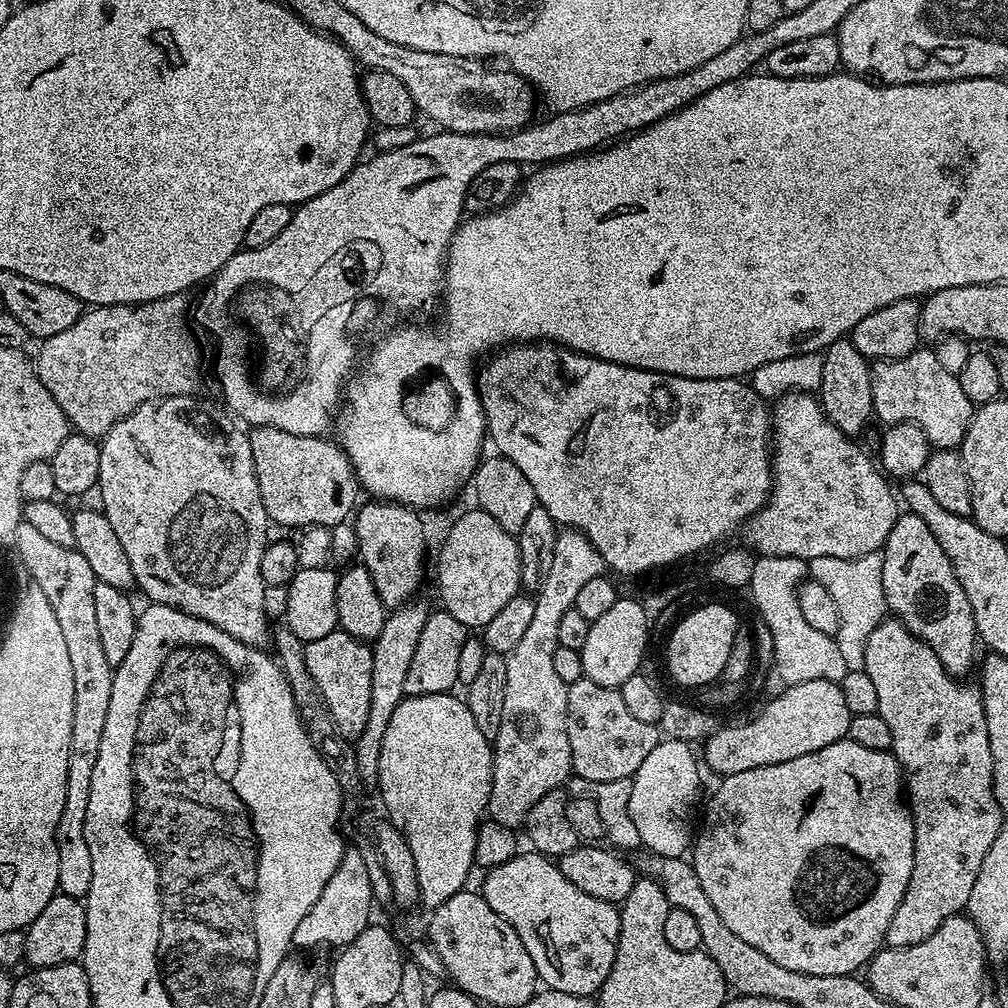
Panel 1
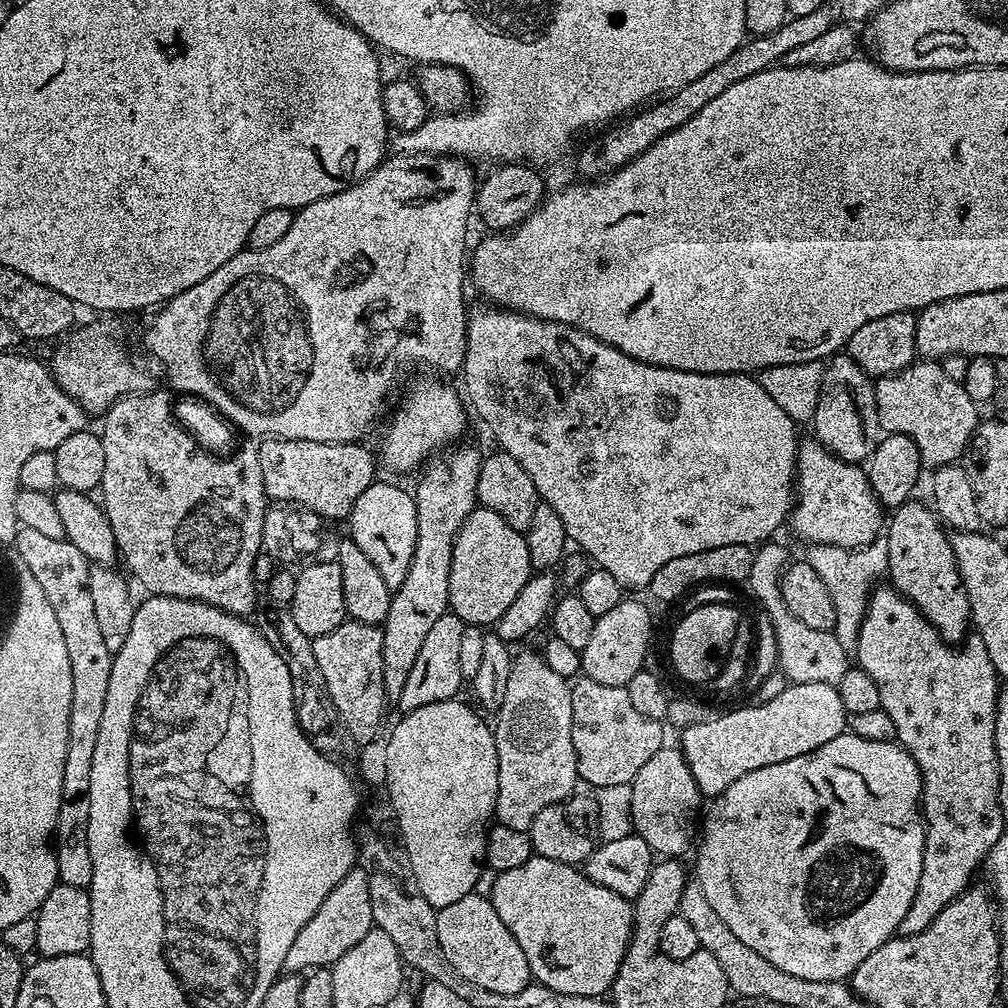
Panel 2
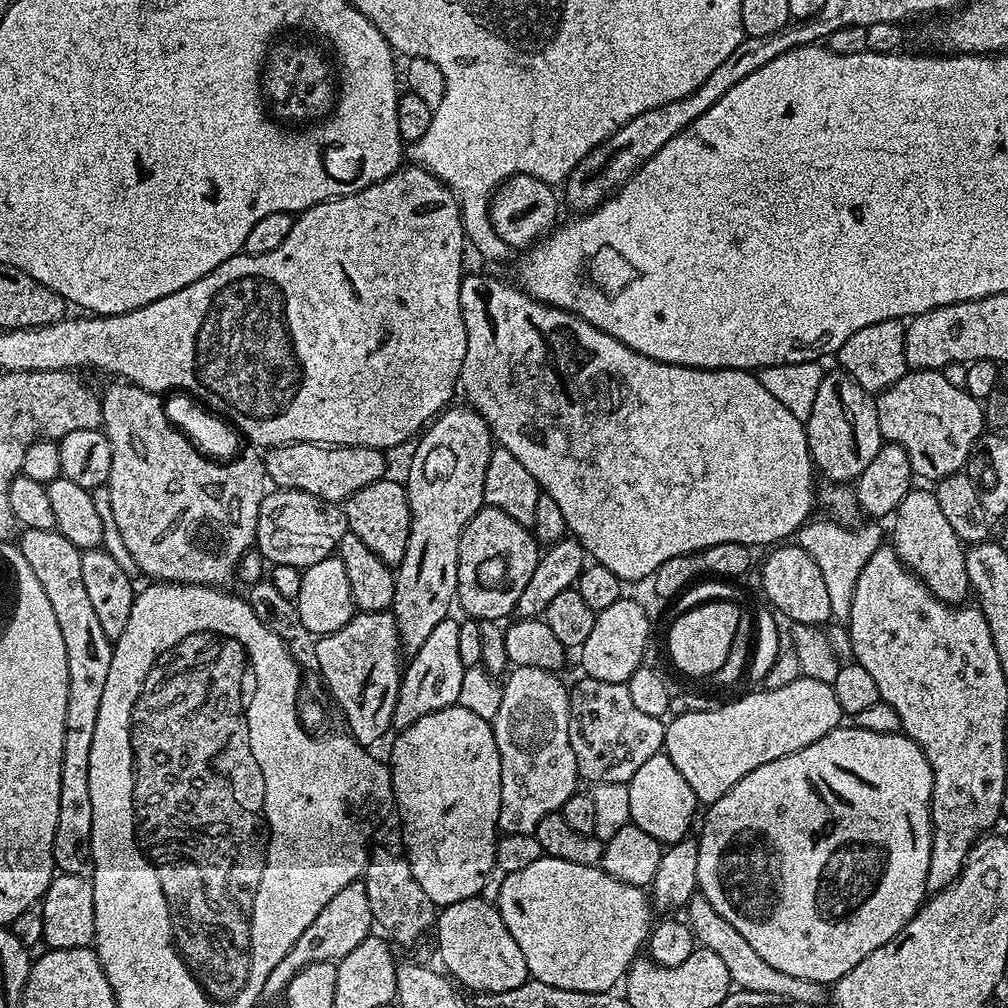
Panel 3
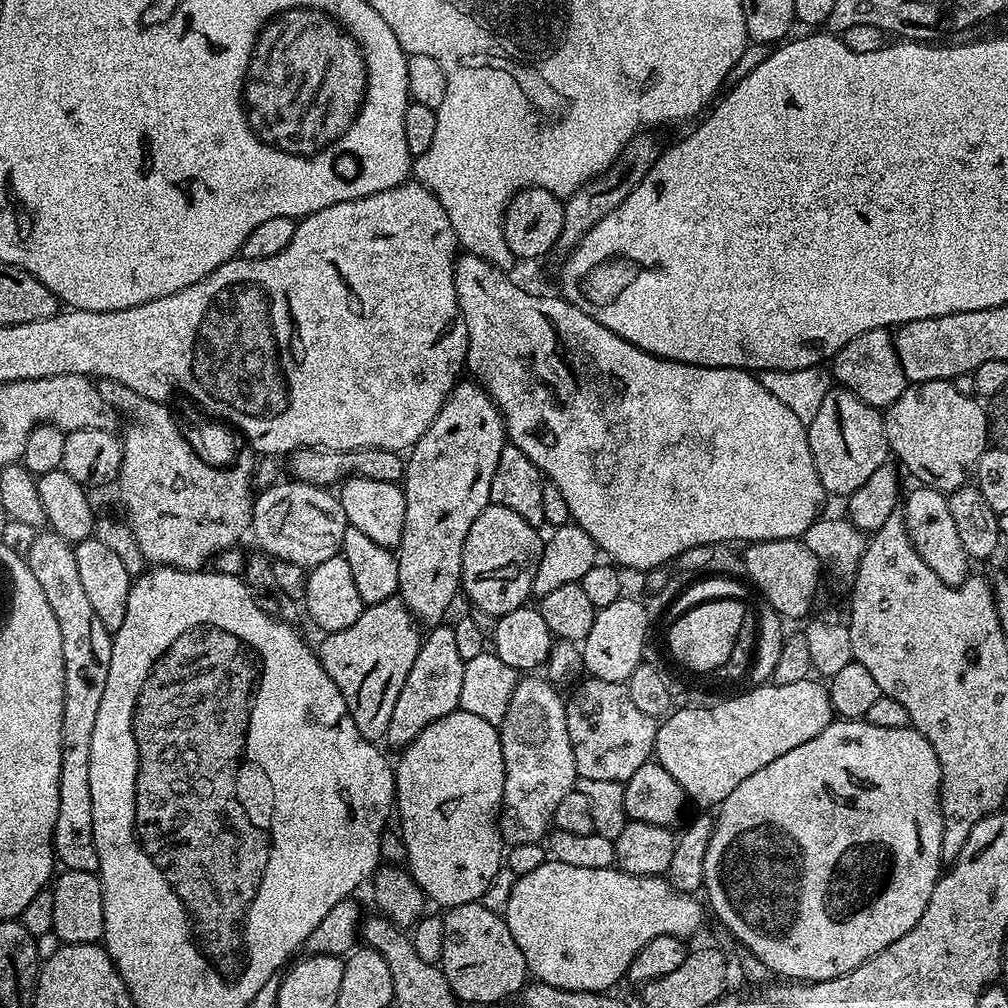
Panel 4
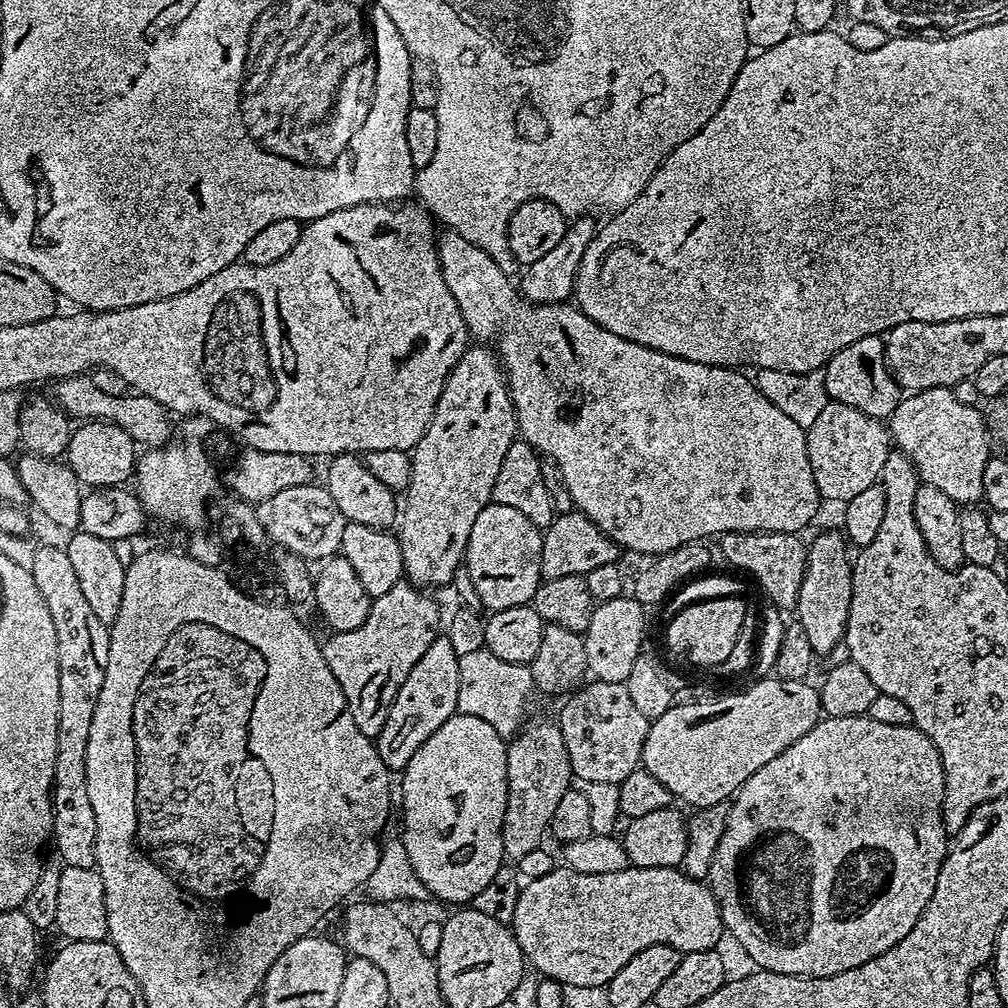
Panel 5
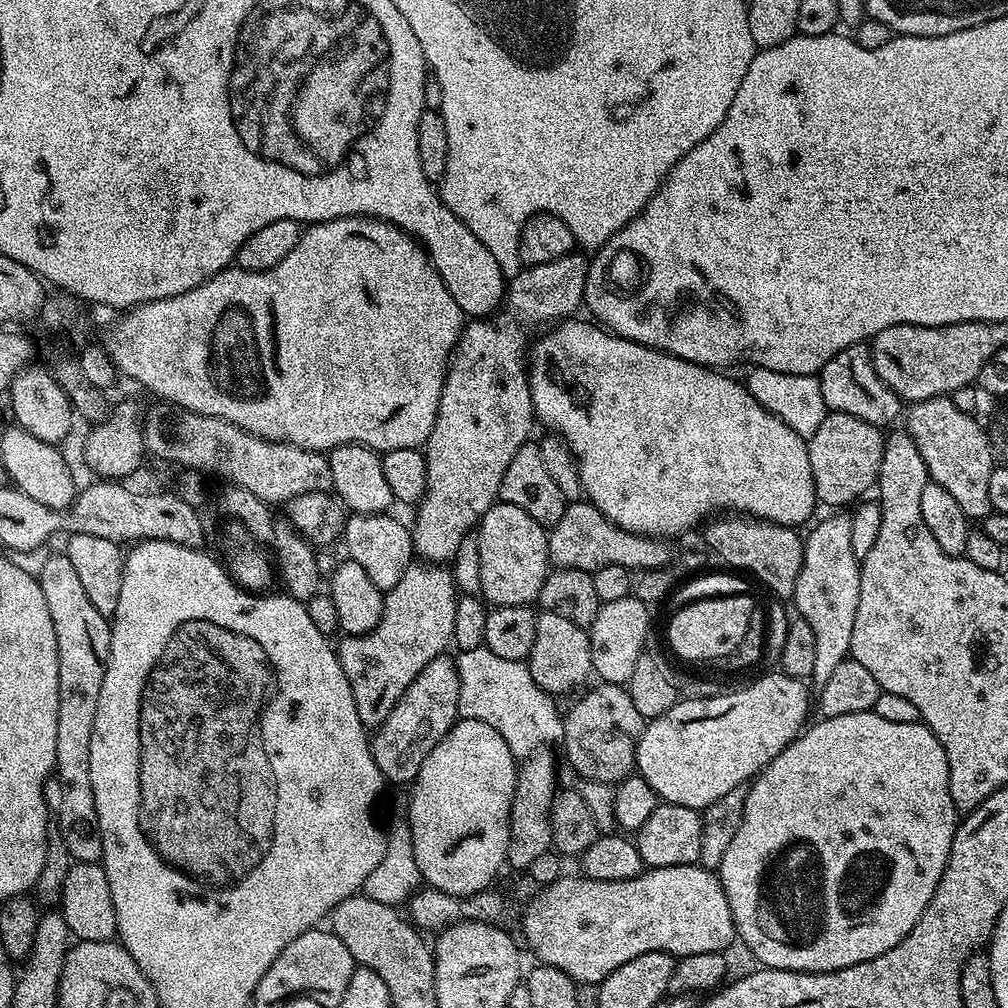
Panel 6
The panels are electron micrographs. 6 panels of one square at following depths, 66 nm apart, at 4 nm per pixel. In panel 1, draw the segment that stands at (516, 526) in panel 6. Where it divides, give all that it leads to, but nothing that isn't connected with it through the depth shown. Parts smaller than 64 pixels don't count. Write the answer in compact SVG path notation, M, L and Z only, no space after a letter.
M473 510L473 512L464 512L452 524L452 529L444 536L444 545L440 548L440 557L436 560L436 584L440 587L440 600L443 611L449 612L458 622L462 622L465 628L469 630L483 630L514 598L520 591L520 548L516 544L516 536L511 532L502 530L490 514Z

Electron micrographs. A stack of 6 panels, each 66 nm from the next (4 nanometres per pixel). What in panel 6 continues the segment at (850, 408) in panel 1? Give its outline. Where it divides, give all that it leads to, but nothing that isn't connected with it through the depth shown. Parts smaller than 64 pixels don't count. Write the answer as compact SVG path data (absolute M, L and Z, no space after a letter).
M841 412L827 413L821 425L806 440L816 499L821 505L829 504L832 510L843 509L843 504L855 505L863 497L860 495L879 481L884 437L881 429L870 422L862 422L862 418Z

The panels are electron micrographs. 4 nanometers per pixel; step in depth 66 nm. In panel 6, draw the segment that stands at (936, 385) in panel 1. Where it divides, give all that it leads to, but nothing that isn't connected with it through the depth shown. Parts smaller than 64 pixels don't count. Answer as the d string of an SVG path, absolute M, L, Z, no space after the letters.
M947 396L917 400L909 408L912 409L906 412L906 431L914 438L922 462L926 462L929 481L949 491L954 502L958 502L973 521L983 521L993 512L988 495L994 457L986 428L979 424L981 421L977 417L962 414L962 410L958 410Z

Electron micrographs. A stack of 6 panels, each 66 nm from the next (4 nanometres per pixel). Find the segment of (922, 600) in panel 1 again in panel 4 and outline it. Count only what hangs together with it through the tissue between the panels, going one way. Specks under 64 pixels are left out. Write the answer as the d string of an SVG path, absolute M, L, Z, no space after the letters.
M916 486L913 489L902 500L902 515L910 542L916 547L926 566L930 566L930 570L934 570L934 574L942 582L961 584L970 575L970 558L966 550L962 550L962 542L958 539L958 529L954 527L954 518L950 514L948 496L933 488Z

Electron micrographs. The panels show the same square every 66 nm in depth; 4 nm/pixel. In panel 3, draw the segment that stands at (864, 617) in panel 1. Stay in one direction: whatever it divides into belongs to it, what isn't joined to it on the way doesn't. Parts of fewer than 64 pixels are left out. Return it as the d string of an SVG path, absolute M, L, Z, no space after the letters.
M809 519L797 530L794 540L800 545L810 558L814 558L814 563L818 565L818 571L821 572L823 580L826 582L826 591L830 597L830 610L833 617L840 622L847 621L850 614L850 604L854 602L854 588L858 586L858 576L862 574L862 568L874 554L885 543L886 532L879 528L879 523L864 522L861 528L847 528L847 523L836 522L834 524L828 520Z

